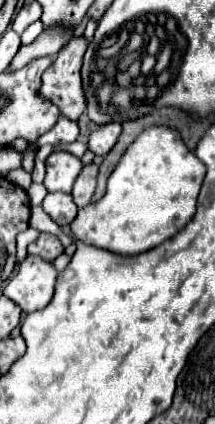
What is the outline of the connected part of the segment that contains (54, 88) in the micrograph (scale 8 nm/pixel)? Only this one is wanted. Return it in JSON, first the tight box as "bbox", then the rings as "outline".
{"bbox":[41,37,87,121],"outline":[[[73,37],[55,57],[53,65],[43,73],[41,95],[59,107],[61,115],[71,121],[79,121],[87,107],[83,85],[81,85],[81,65],[85,55],[85,37]]]}

